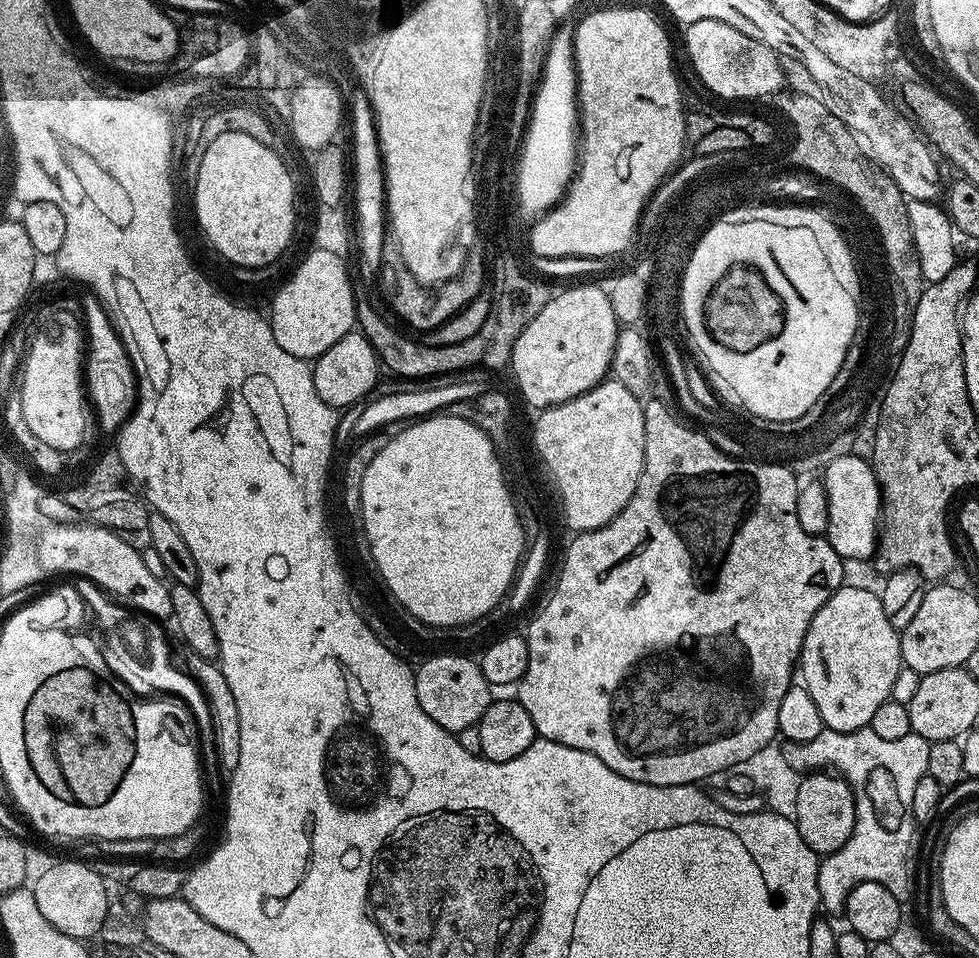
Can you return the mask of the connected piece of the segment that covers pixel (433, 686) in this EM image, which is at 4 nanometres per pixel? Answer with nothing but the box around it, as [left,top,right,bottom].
[415,656,494,733]

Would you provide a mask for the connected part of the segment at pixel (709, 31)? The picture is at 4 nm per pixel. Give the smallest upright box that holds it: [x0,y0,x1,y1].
[683,20,785,102]

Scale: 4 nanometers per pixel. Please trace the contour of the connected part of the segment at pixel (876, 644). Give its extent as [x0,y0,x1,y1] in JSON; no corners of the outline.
[798,586,902,732]

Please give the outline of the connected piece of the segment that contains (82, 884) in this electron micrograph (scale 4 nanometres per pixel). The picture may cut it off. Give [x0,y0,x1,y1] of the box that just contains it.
[30,860,110,942]

